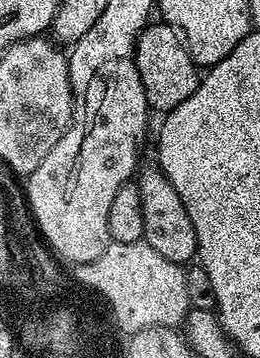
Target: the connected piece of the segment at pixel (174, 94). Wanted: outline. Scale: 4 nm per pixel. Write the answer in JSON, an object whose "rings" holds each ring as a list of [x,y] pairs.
{"rings":[[[161,20],[151,21],[140,32],[138,42],[134,45],[134,59],[151,111],[174,110],[180,104],[184,104],[184,100],[188,100],[192,92],[198,90],[200,67],[192,60],[190,49],[186,47],[182,35]]]}

